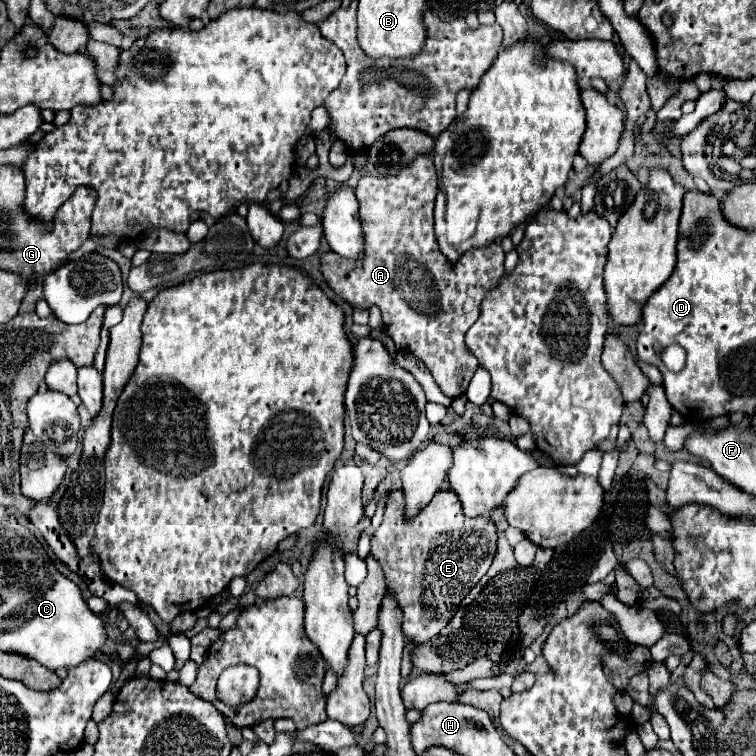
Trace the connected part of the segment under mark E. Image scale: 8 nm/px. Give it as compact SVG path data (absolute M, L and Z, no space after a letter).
M440 490L432 502L412 520L404 520L402 514L398 514L390 528L388 528L388 548L386 554L382 552L382 526L376 528L376 532L370 538L370 554L378 560L378 564L384 570L386 576L386 586L390 596L398 602L398 608L402 610L402 632L406 640L412 644L424 644L432 640L434 636L440 634L440 630L452 620L456 614L460 602L466 598L466 594L478 584L478 580L488 572L492 566L492 560L496 556L496 540L498 540L498 530L494 522L486 516L476 516L468 518L462 512L462 502L454 492L450 490Z

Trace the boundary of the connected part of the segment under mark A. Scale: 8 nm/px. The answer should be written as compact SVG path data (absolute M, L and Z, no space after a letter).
M418 156L396 176L362 176L356 186L356 198L360 202L360 222L366 238L364 258L354 262L334 252L328 252L322 254L322 272L326 276L326 282L354 308L364 310L376 304L382 312L384 326L396 342L396 346L400 350L410 350L414 356L418 356L432 372L440 390L450 398L458 398L466 392L474 372L480 366L476 356L470 350L466 350L464 334L478 320L480 302L484 294L490 288L494 288L504 274L504 250L498 242L490 242L482 248L470 248L456 262L446 260L446 256L438 248L434 232L432 208L436 190L438 176L434 170L432 156Z

